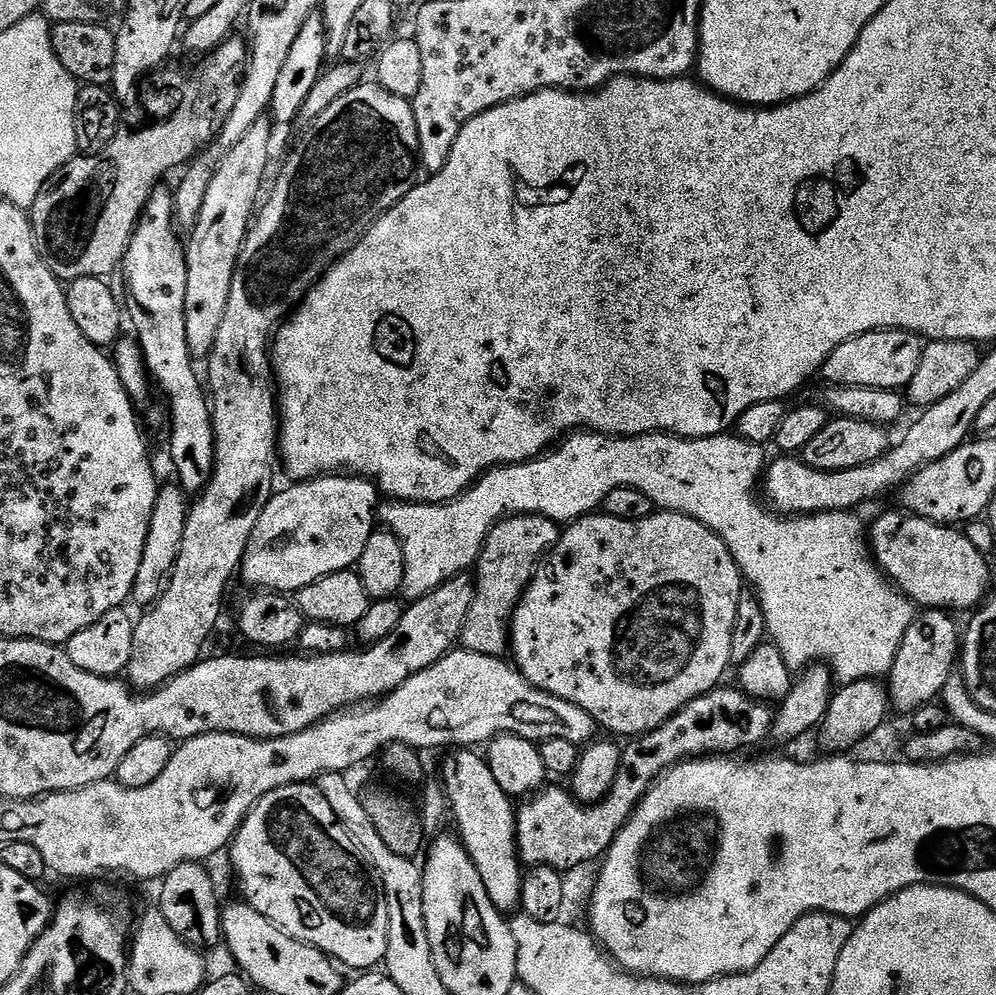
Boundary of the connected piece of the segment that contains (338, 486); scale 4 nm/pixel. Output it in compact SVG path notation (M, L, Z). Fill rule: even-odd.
M329 474L287 486L289 488L281 492L279 489L270 498L266 510L262 510L262 518L258 518L258 526L254 526L254 534L250 534L250 542L244 551L238 572L241 577L244 575L252 590L295 594L302 586L318 582L318 578L355 569L362 558L362 550L366 550L366 542L370 542L370 534L377 531L378 505L382 496L371 480L355 474Z

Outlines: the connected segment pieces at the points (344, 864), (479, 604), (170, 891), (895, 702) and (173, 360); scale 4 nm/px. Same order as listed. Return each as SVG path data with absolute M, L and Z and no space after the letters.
M315 783L282 786L262 797L249 810L232 837L231 852L232 868L240 879L243 899L254 910L258 910L258 914L270 918L270 922L290 934L290 938L325 952L345 969L372 970L383 961L390 930L386 898L369 869L362 863L356 843L340 825L334 810L330 810L330 802L322 798Z
M509 514L492 527L474 565L476 593L458 641L463 651L499 657L509 651L512 611L524 596L541 560L560 541L561 531L557 521L534 514Z
M203 863L180 864L168 875L163 877L160 888L160 901L158 907L160 913L166 918L166 922L186 943L197 950L212 948L222 940L220 930L220 914L222 900L216 897L216 884L212 876L207 872Z
M924 610L917 615L914 622L910 622L910 630L902 638L898 646L898 654L894 658L894 666L887 674L886 687L888 698L893 709L905 714L917 712L924 704L931 704L943 693L949 680L953 679L954 669L958 664L958 653L962 648L962 632L951 620L949 613L944 610Z
M158 186L150 194L150 198L146 202L144 207L144 214L141 216L140 221L136 224L136 229L134 234L130 238L128 243L128 249L124 255L122 261L122 273L124 272L124 280L128 283L128 296L132 299L132 328L136 333L134 333L135 339L138 341L142 354L144 355L144 366L148 369L151 379L154 381L158 387L164 391L164 396L168 399L168 412L172 415L172 437L168 440L168 452L172 455L172 464L176 467L175 479L178 481L181 488L189 494L199 494L203 492L205 486L212 481L212 471L216 465L216 438L212 430L212 412L210 409L210 400L206 395L205 385L196 377L197 365L194 363L192 355L190 354L190 346L186 342L186 254L184 253L185 245L176 237L176 231L178 231L178 225L174 219L176 214L176 197L174 195L173 189L171 187L164 188L165 186Z

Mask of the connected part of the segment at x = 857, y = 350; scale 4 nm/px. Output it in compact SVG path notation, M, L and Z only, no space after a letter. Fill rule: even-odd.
M886 328L878 332L864 332L860 336L850 338L826 358L819 375L825 376L828 384L837 384L843 388L886 388L889 390L907 389L910 378L918 370L918 362L922 362L925 341L912 332L904 332L901 328Z

